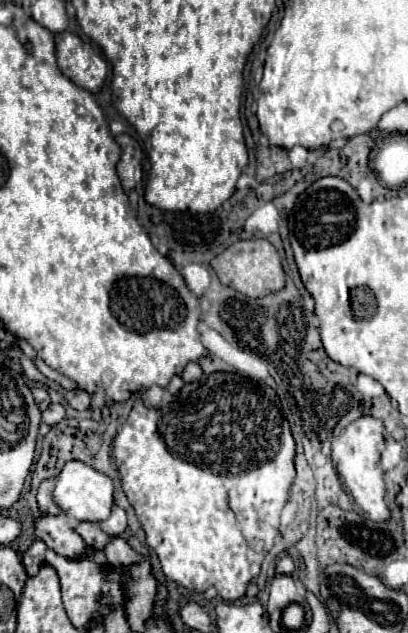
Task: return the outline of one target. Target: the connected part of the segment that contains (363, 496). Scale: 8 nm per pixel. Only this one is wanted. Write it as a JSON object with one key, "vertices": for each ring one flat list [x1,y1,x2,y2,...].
{"vertices":[[362,416,348,424,348,428,332,442,332,463,336,466,336,472,352,494,356,506,366,514,368,520,374,522,384,522,390,518,390,510,384,502,384,472,380,468,380,454,384,448,384,426,380,420,372,416]]}

